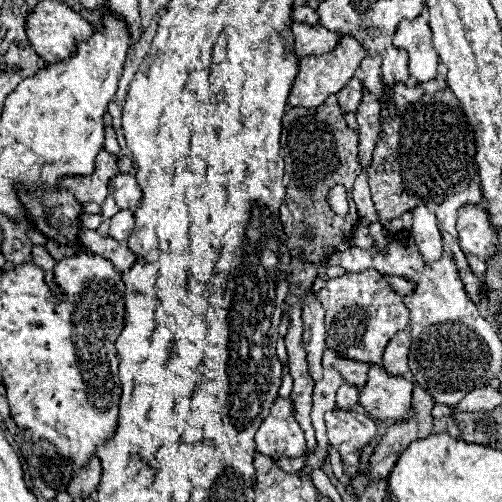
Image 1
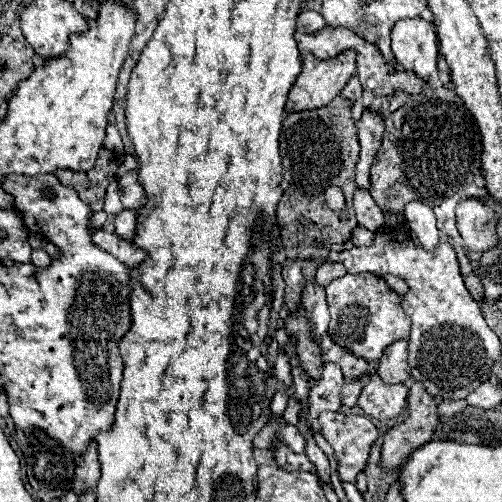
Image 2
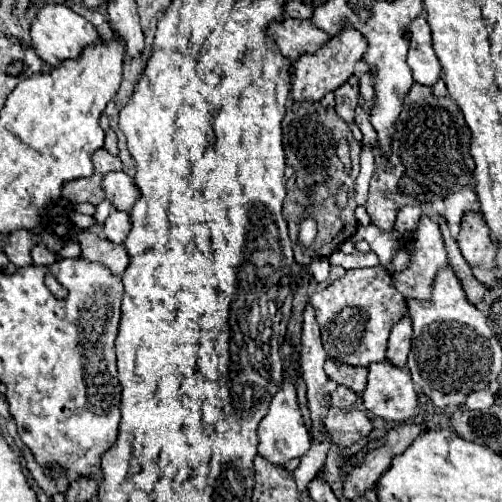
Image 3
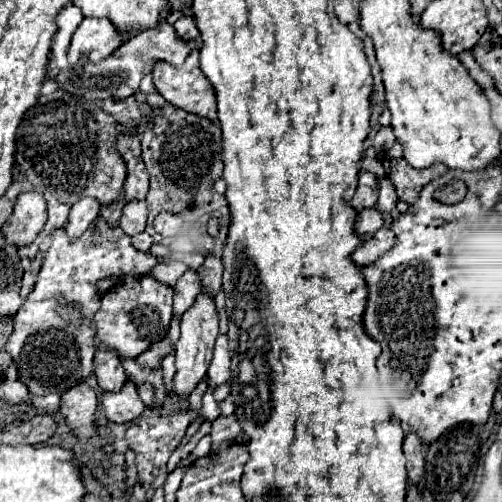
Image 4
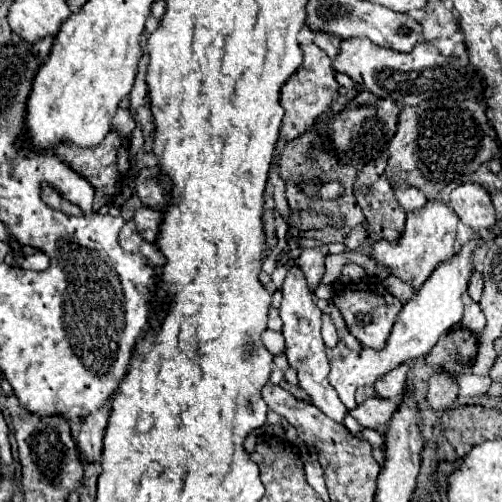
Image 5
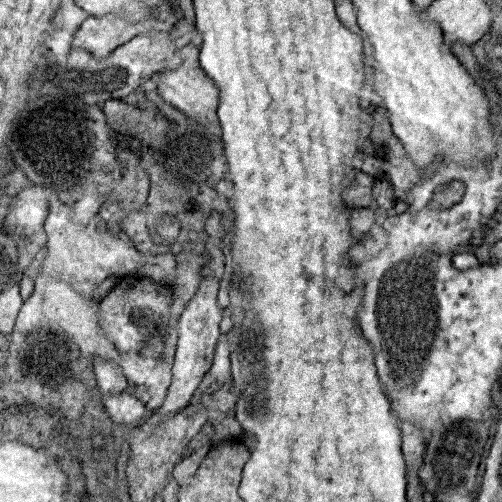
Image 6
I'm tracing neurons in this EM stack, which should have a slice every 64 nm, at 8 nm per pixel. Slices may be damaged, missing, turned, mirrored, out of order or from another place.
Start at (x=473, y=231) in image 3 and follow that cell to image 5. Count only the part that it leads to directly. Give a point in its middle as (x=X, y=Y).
(x=470, y=201)

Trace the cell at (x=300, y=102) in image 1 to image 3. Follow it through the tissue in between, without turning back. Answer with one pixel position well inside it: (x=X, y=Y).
(x=315, y=74)

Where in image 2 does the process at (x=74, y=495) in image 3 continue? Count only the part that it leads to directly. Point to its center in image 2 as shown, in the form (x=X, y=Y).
(x=86, y=471)

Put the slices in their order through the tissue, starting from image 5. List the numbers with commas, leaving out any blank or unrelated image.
5, 6, 4, 2, 1, 3

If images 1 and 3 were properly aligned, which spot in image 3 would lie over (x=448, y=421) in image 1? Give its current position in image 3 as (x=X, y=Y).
(x=448, y=421)

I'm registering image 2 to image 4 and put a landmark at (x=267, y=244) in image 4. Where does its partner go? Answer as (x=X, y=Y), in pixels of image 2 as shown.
(x=234, y=244)

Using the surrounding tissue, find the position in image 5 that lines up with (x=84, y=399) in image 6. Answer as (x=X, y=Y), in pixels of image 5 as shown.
(x=417, y=399)

